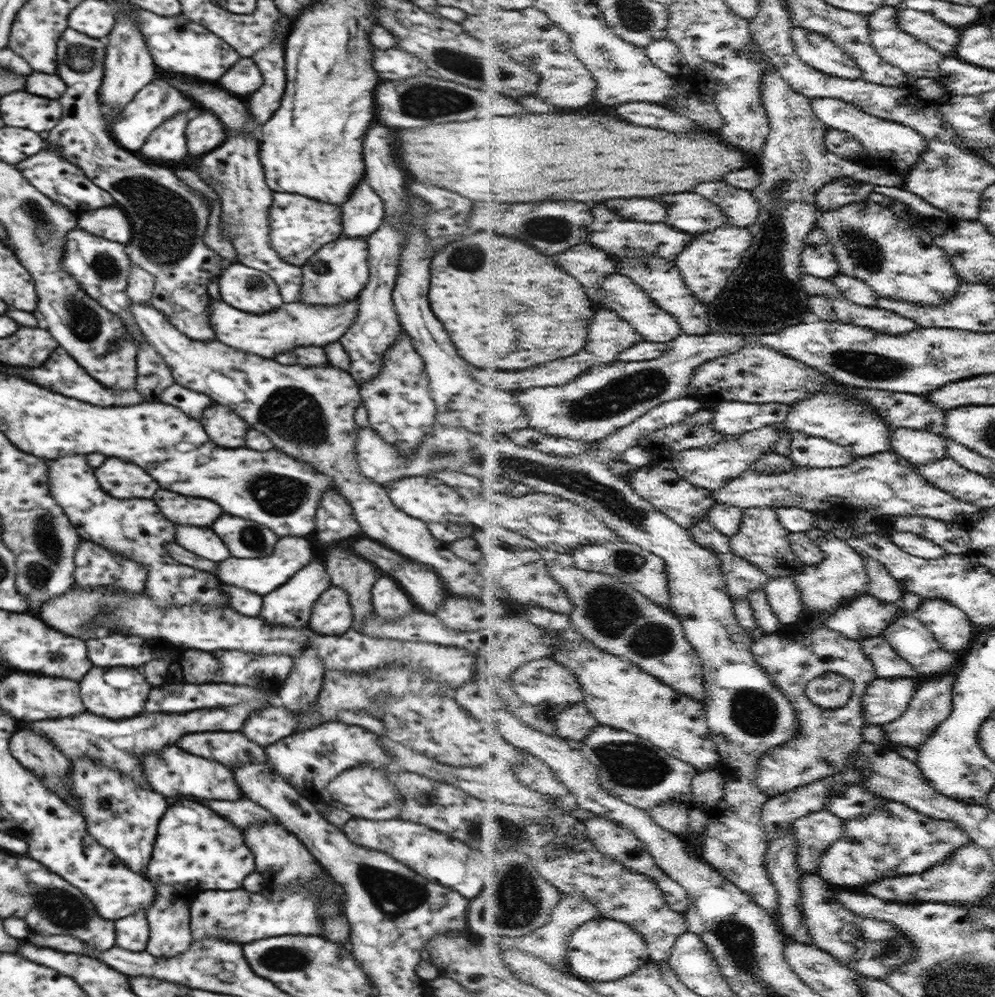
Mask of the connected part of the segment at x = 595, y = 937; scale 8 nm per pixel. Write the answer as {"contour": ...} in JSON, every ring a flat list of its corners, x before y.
{"contour":[[611,917,593,919,572,935,569,960,576,976,593,981,619,981,650,964,648,939,627,922]]}

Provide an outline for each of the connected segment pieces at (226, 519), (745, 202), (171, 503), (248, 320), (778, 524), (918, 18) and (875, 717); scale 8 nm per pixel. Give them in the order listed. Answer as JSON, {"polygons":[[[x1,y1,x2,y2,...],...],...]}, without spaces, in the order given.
{"polygons":[[[231,514,220,516,212,530,228,546,232,557,262,558,272,554,280,537,269,528]],[[720,180,720,182,708,182,696,188,696,192,704,194,706,198,712,198,714,202,720,202,719,205,727,211,727,217,731,219,730,225,748,228,759,220,760,201,753,190,740,190]],[[163,488,154,493,153,501,168,520,188,526,212,526,212,522,223,512,216,502,206,498,184,498]],[[360,294,349,303,336,307,308,305,300,301,284,302,280,308,270,314,248,314,224,303,210,298,208,322,216,332,216,339,232,346,236,350,258,354,264,358,278,357,282,351,292,351,296,347,326,347,336,342,358,318]],[[742,508,745,512,743,528,736,536,732,537,733,551,742,558,748,559,762,571,776,577,795,577,806,568,805,562,796,554,791,543,791,530,781,521,777,509,764,508]],[[902,6,899,10,899,22,910,34,936,47,944,56,954,53,958,48,960,30,950,26,943,19,938,19,929,12]],[[906,677,876,679,865,696,867,724,887,725,902,718,921,687,916,680]]]}

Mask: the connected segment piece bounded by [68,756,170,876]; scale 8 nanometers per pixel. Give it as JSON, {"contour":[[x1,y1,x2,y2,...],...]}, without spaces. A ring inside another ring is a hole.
{"contour":[[95,758,70,760,70,794,76,796,76,809,85,818,88,833,104,849,110,849,132,872,144,876,150,862,160,818,170,804,150,784,140,785,108,769]]}

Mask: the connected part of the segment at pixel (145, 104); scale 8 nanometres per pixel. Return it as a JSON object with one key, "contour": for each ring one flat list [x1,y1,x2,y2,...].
{"contour":[[155,78,148,86,144,86,144,89,140,89,134,95,134,98,119,112,110,130,112,136,121,147,130,150,130,152,139,150,156,127,178,113,190,110,192,106,194,104,190,99,187,99,185,94,169,86,166,80]]}

